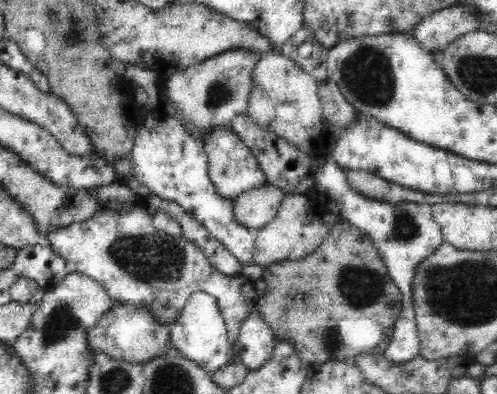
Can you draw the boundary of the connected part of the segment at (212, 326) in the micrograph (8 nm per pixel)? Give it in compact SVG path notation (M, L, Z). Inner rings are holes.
M204 291L192 293L179 317L170 325L170 329L171 347L175 348L179 355L197 362L209 375L236 360L218 301L210 293Z

